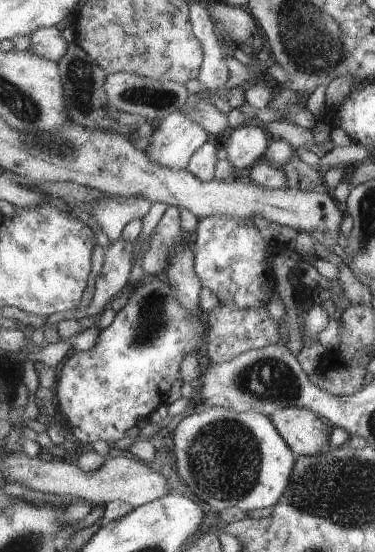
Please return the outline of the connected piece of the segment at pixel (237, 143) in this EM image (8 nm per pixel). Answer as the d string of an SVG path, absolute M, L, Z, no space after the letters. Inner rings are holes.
M249 120L232 131L226 143L227 160L236 168L238 176L243 176L255 161L264 158L271 142L272 137L266 129Z

